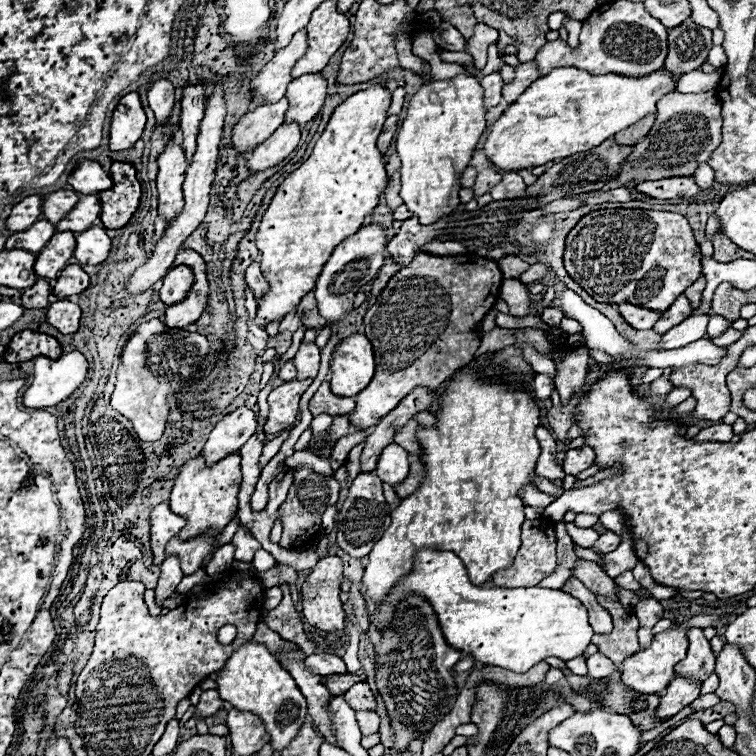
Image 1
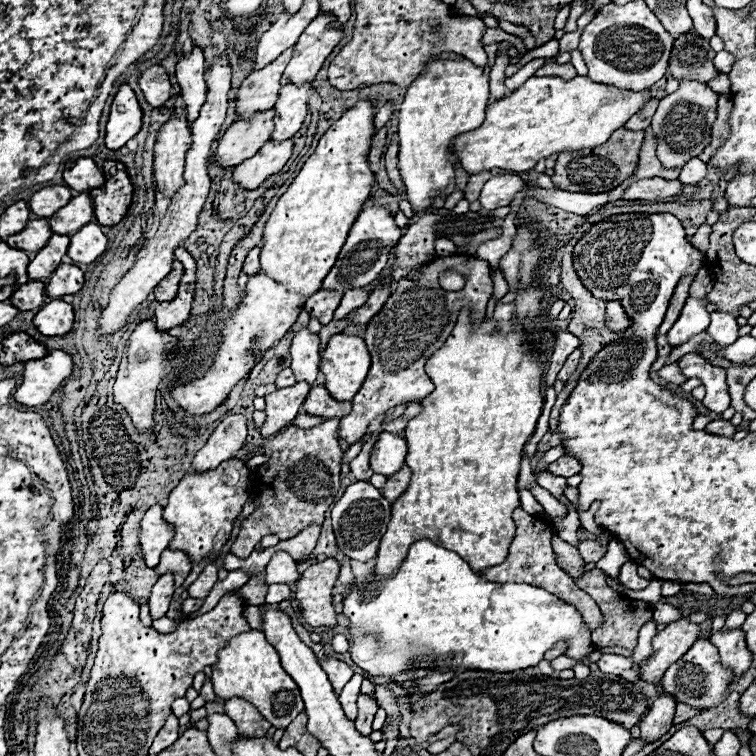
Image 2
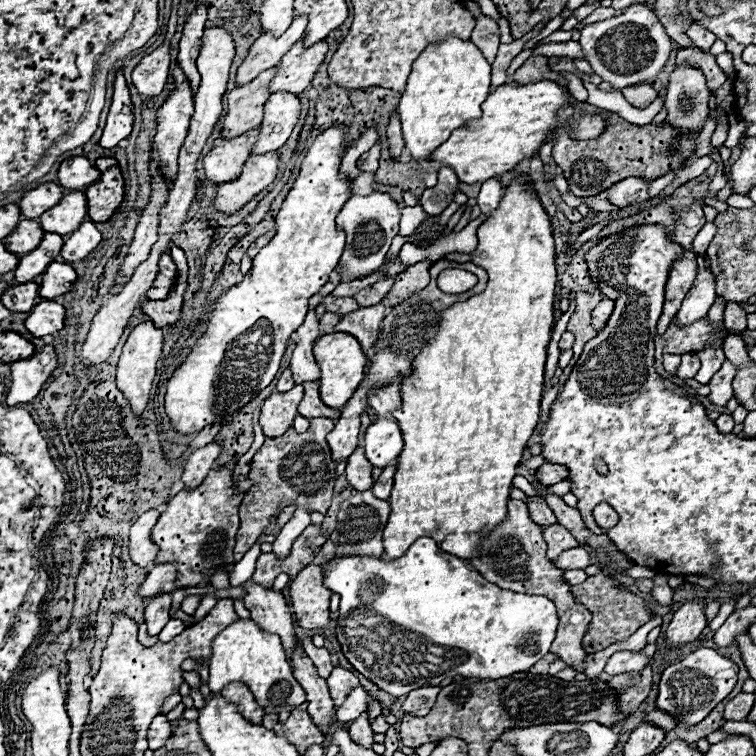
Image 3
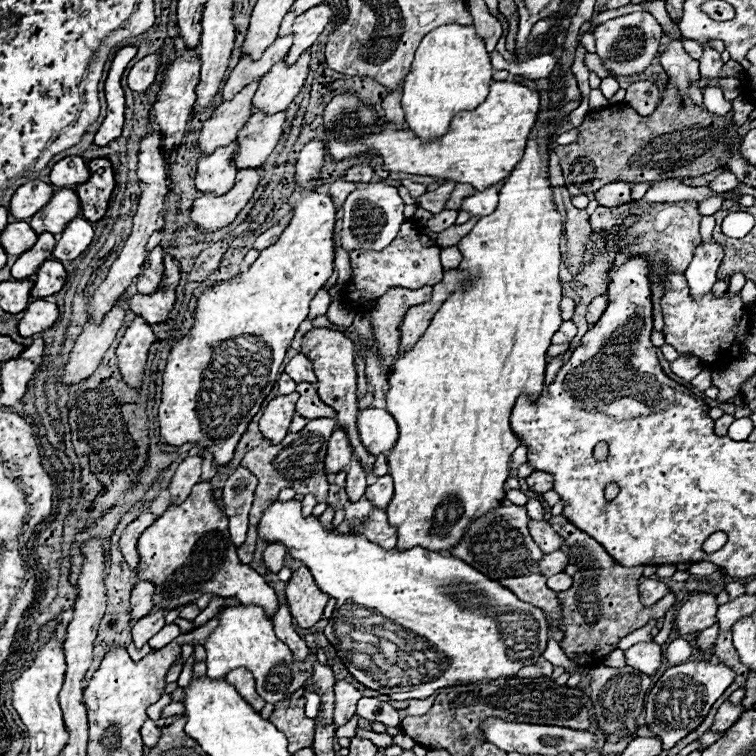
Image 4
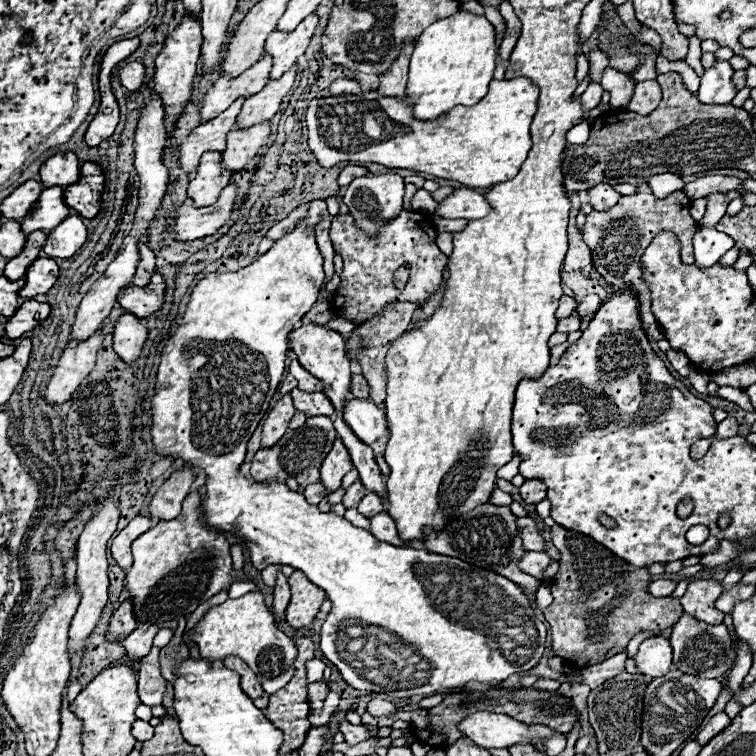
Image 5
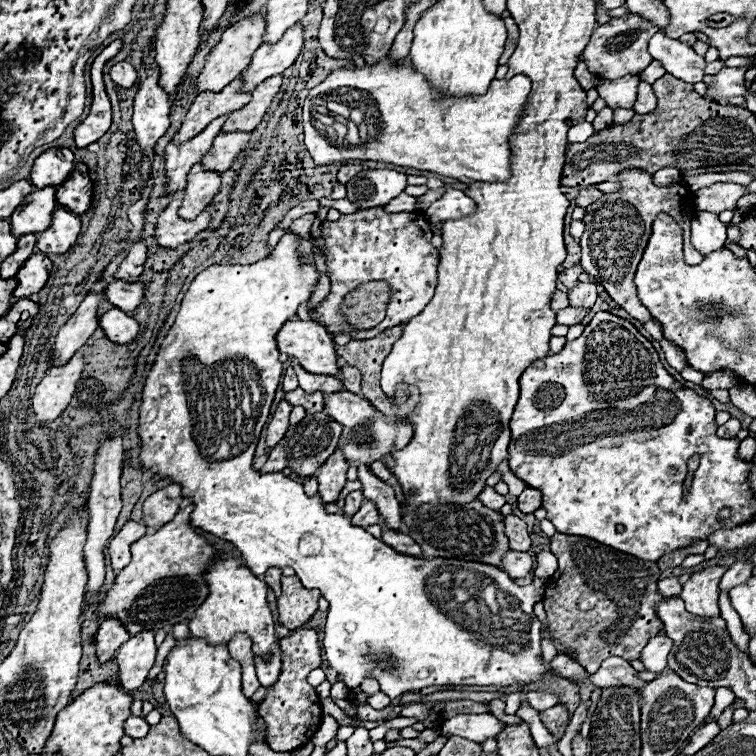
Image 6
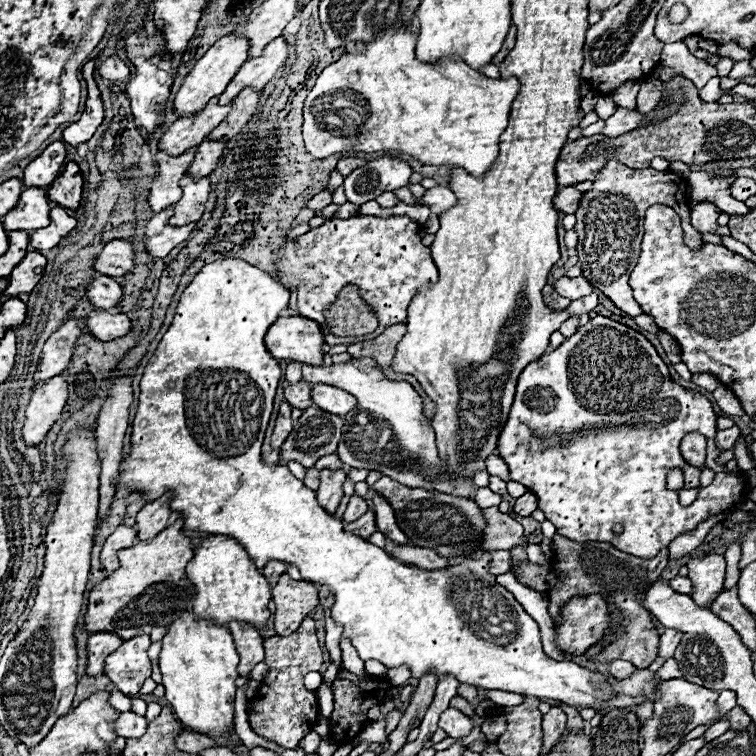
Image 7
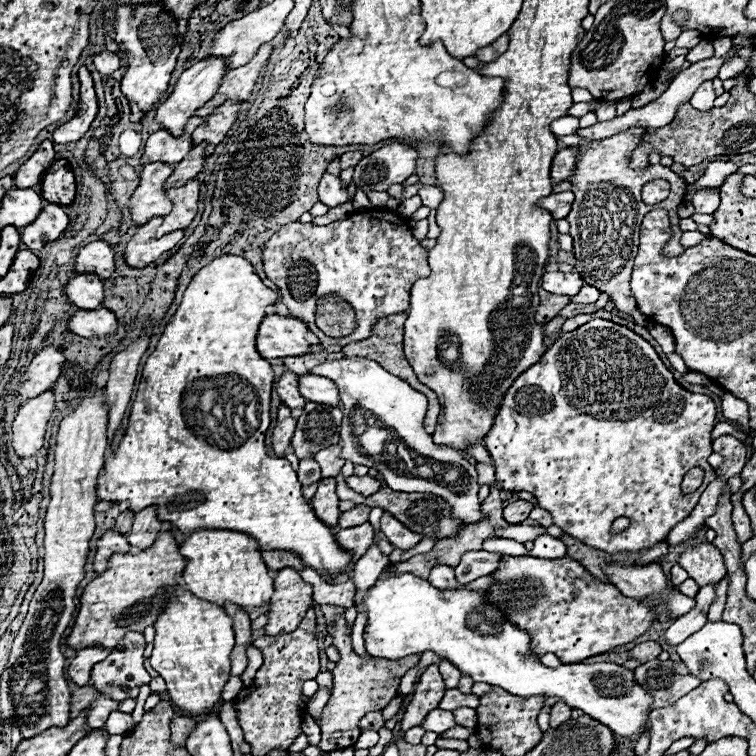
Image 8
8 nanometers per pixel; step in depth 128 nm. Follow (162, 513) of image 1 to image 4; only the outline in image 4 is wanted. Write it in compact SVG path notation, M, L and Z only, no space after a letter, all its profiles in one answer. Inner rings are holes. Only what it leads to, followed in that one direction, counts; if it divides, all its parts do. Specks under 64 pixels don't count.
M144 512L140 514L134 522L128 524L128 528L124 530L122 538L120 538L120 550L122 550L122 556L124 560L128 562L130 568L138 568L140 564L140 554L138 554L138 538L140 534L144 532L144 528L148 528L150 524L154 524L156 516L150 514L150 512Z

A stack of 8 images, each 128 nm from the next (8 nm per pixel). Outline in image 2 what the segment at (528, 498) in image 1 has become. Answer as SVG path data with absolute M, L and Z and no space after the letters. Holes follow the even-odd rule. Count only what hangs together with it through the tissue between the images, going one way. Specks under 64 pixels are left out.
M525 455L522 458L522 470L520 470L520 478L518 478L518 490L530 490L536 484L536 476L532 472L530 462Z

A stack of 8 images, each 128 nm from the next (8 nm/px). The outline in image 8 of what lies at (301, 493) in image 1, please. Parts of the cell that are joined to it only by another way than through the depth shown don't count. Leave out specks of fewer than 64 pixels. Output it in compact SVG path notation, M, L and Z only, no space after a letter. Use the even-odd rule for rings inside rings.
M306 402L292 438L294 454L300 460L304 460L308 456L314 456L322 448L338 444L340 424L342 424L340 408L328 408L324 404Z

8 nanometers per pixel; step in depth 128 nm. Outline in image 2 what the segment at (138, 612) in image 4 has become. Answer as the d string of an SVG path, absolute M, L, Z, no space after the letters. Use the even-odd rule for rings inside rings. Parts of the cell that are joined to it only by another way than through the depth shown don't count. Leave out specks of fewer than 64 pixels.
M166 548L162 552L162 558L160 558L160 564L156 566L156 572L174 572L174 584L176 588L182 586L182 582L186 580L186 576L190 574L192 570L192 562L190 562L190 556L182 550L172 550L172 548Z

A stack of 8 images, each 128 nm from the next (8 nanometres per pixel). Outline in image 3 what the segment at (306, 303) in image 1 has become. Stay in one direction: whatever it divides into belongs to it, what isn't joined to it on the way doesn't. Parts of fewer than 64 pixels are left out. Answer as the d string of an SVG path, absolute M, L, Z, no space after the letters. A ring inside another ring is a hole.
M332 294L322 296L322 304L326 306L326 312L334 312L334 314L348 314L358 308L354 298L334 298Z

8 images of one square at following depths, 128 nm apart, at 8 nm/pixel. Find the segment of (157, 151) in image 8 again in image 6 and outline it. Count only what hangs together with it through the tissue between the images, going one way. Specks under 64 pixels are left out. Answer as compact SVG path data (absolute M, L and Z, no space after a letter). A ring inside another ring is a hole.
M236 78L232 84L228 84L222 92L200 92L186 114L186 120L182 128L174 134L172 142L180 144L188 140L188 136L200 134L216 116L224 116L234 112L236 108L242 108L252 100L250 92L240 92L242 88L242 78Z

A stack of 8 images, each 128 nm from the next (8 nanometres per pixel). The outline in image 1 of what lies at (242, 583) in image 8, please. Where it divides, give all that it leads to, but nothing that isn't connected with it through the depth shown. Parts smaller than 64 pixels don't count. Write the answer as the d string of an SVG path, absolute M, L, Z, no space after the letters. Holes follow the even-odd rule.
M246 642L242 644L226 662L226 668L222 670L218 682L220 698L230 702L240 712L252 712L256 714L270 734L270 744L274 752L282 752L294 738L300 726L304 724L308 706L302 696L302 692L296 688L296 682L288 672L280 666L280 662L270 654L270 650L264 644Z

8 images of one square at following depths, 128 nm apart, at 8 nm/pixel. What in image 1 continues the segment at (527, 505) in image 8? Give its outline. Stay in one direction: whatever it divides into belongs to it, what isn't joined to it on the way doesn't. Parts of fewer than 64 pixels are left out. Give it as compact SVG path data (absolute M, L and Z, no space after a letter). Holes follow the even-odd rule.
M582 446L582 448L574 448L566 452L566 460L564 460L564 472L566 474L580 474L582 470L590 468L594 464L594 450L590 446Z

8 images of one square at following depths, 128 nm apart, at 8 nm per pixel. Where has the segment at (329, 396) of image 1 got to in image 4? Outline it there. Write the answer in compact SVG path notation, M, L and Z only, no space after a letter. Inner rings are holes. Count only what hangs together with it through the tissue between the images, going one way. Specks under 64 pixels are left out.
M304 382L296 386L296 392L300 392L300 400L296 402L296 412L300 416L310 418L310 420L321 417L336 418L336 412L318 398L316 386Z

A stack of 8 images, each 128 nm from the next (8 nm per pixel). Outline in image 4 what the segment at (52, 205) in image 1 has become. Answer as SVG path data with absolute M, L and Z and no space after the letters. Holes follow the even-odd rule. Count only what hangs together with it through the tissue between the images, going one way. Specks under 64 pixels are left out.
M32 180L22 184L10 202L10 214L18 220L32 218L40 208L44 208L54 194L54 186L42 180Z

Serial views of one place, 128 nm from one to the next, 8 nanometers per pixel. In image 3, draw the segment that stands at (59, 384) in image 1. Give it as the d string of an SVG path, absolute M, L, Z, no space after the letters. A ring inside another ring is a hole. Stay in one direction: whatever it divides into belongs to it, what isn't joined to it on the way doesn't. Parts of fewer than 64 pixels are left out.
M44 346L32 358L14 362L12 384L6 402L10 406L32 402L56 368L58 368L58 358L52 346Z

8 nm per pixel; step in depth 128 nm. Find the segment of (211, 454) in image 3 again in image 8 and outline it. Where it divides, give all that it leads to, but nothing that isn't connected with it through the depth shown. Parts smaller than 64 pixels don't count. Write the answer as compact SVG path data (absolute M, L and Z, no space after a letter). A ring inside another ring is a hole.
M148 506L148 508L140 510L140 512L136 512L134 526L132 526L130 534L128 534L128 540L130 540L130 544L134 548L144 550L144 548L152 546L154 540L158 538L158 532L160 532L162 522L158 520L156 510L158 510L156 506Z

